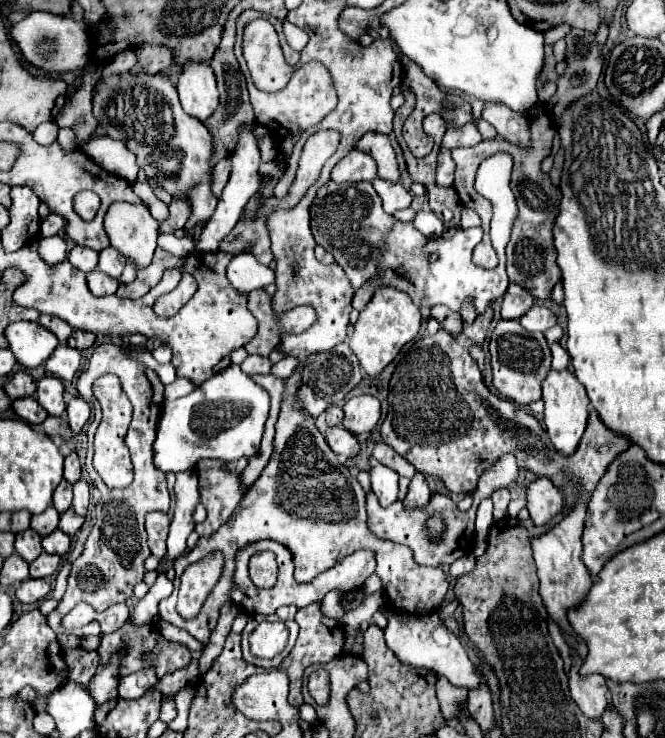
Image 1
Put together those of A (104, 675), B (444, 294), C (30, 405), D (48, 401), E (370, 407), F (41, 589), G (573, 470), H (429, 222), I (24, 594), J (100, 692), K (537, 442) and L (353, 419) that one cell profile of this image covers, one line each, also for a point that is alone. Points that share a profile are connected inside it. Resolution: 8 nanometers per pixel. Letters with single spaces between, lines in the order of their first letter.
A J
B
C
D
E L
F I
G K
H

